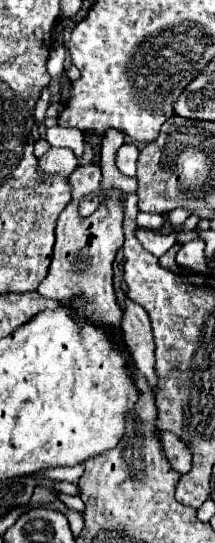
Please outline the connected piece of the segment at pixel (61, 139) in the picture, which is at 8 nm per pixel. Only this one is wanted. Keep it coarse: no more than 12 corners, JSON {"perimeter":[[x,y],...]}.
{"perimeter":[[49,127],[47,141],[67,147],[77,161],[83,155],[83,133],[79,129]]}

